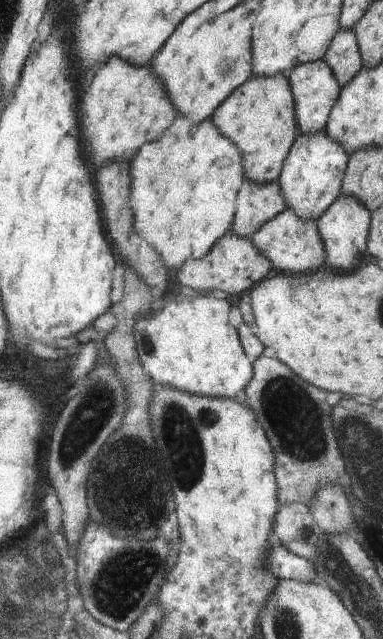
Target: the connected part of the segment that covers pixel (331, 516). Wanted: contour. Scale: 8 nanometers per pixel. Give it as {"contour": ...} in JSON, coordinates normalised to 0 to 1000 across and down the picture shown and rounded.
{"contour":[[[883,756],[841,762],[828,768],[825,786],[804,793],[815,811],[846,833],[859,837],[914,834],[924,817],[922,801],[896,762]]]}

